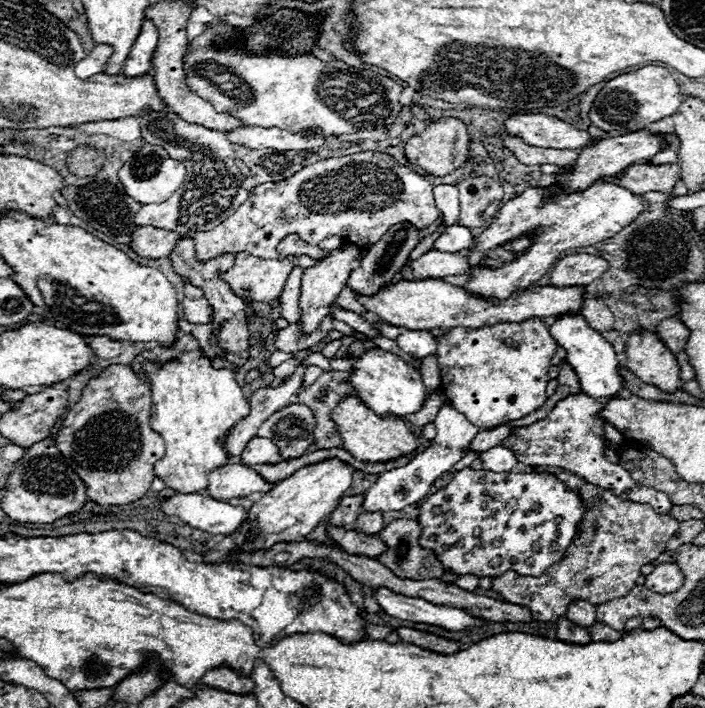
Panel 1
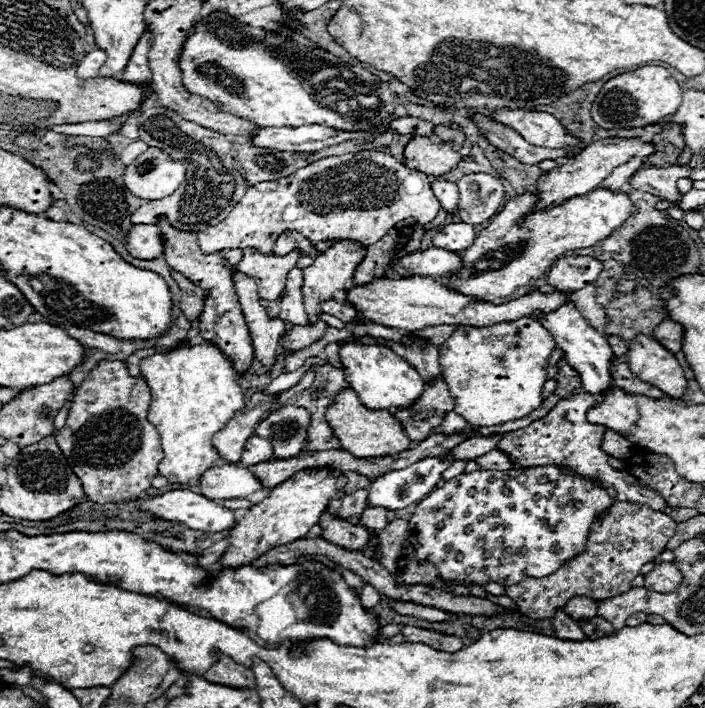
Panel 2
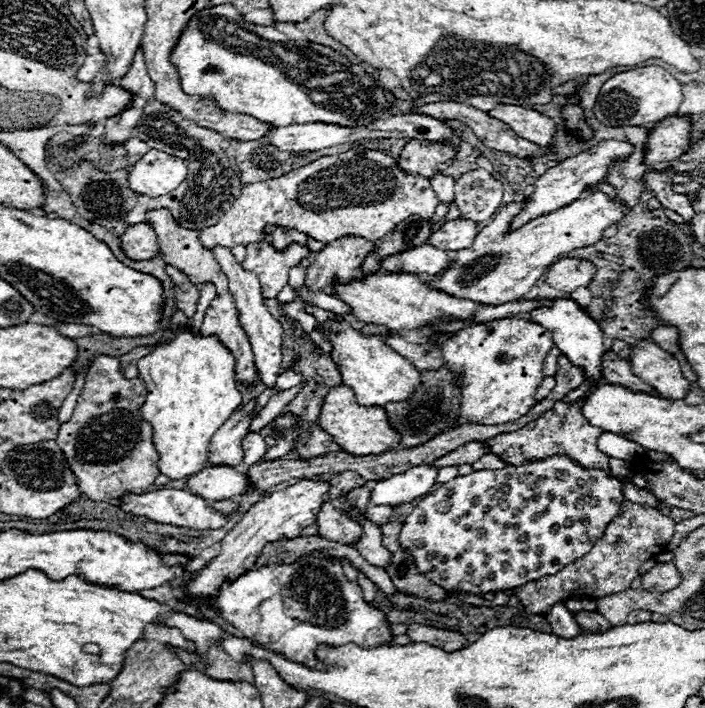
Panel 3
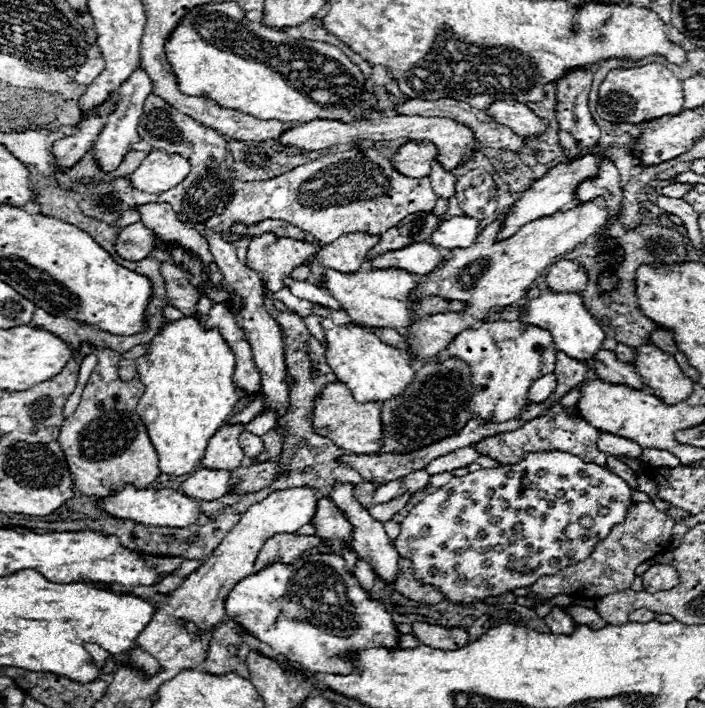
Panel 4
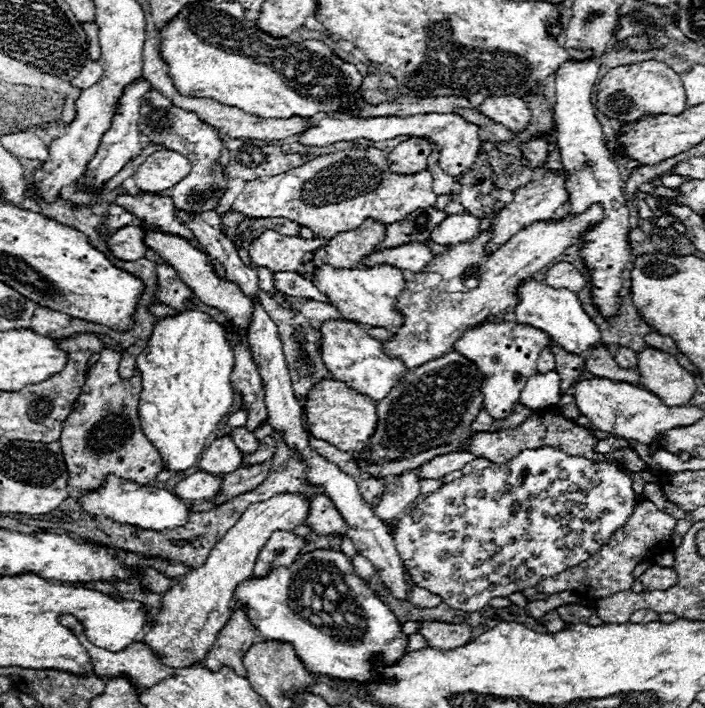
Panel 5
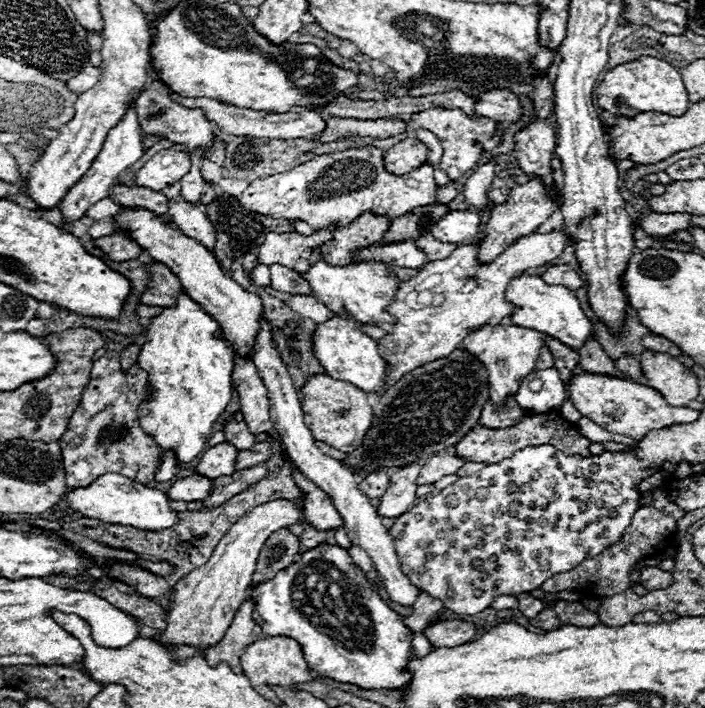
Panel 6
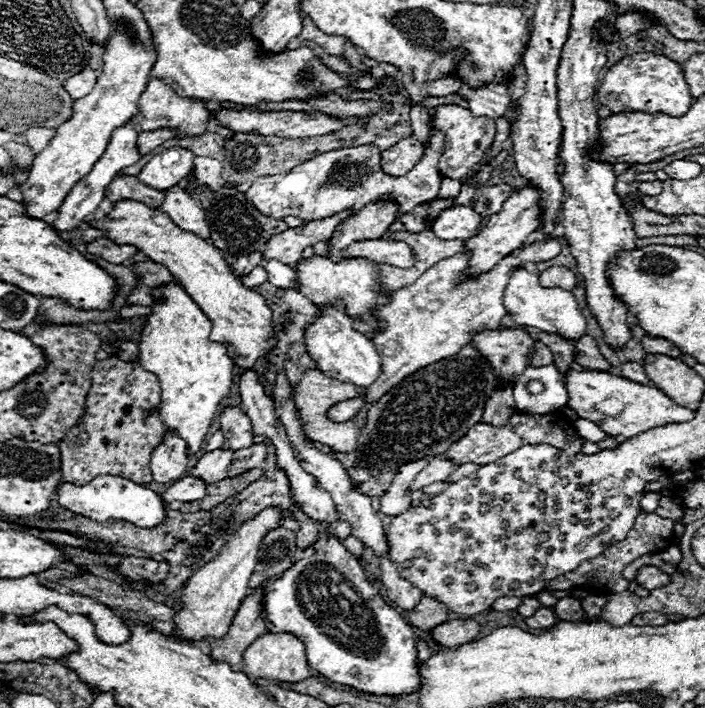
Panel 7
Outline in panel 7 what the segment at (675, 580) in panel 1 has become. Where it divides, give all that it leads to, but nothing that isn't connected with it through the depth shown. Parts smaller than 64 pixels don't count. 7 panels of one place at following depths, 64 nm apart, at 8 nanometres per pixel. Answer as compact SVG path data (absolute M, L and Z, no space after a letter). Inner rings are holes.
M642 566L636 574L636 582L638 586L646 588L646 590L654 590L660 586L666 586L670 582L670 576L664 574L660 568L656 566Z

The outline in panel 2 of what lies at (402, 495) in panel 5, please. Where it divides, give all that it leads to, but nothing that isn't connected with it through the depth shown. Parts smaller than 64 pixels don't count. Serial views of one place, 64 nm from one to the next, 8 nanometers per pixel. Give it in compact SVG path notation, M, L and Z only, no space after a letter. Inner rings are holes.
M368 506L368 508L362 512L360 524L364 524L366 528L370 528L370 530L374 530L374 532L380 532L380 530L388 524L386 514L388 514L386 508L372 508L372 506Z

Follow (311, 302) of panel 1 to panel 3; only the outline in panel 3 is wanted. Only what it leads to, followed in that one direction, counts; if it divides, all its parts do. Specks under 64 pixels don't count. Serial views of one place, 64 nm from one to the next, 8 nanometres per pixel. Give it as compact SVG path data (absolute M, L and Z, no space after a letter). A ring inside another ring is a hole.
M346 236L332 244L326 244L316 260L306 268L306 286L310 290L332 290L334 278L340 282L348 282L356 278L360 272L356 268L362 266L368 252L372 252L374 242L364 240L362 236Z

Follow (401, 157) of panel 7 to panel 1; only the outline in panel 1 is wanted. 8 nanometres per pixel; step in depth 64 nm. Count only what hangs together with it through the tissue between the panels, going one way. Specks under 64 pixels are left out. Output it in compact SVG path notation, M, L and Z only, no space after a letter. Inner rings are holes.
M442 118L438 122L430 122L422 132L414 134L404 148L406 148L406 158L412 166L424 170L426 174L446 176L468 160L468 146L470 146L470 136L466 124L456 118Z

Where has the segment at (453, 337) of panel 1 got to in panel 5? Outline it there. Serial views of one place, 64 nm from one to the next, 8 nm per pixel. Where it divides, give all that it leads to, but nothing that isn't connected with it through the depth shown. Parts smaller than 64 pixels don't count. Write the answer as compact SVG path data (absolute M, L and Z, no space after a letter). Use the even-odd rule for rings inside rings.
M486 322L464 332L464 336L454 344L454 350L470 358L484 374L482 392L484 392L484 408L488 410L488 414L494 418L504 418L518 402L520 390L524 388L528 376L536 374L536 360L546 346L550 346L550 338L546 332L538 328L530 328L516 322L500 322L500 324Z

